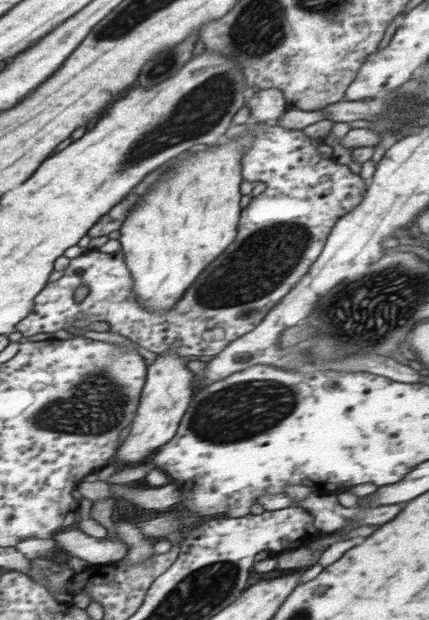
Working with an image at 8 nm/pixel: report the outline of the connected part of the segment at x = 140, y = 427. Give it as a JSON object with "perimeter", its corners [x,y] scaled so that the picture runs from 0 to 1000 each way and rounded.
{"perimeter":[[[389,566],[366,573],[343,597],[340,621],[324,642],[324,663],[315,663],[315,682],[305,682],[296,702],[287,706],[287,721],[277,719],[277,734],[268,734],[282,747],[329,748],[343,734],[375,718],[387,718],[413,698],[413,682],[429,673],[431,660],[441,660],[445,644],[445,602],[436,595],[438,581],[417,574],[413,566]]]}

